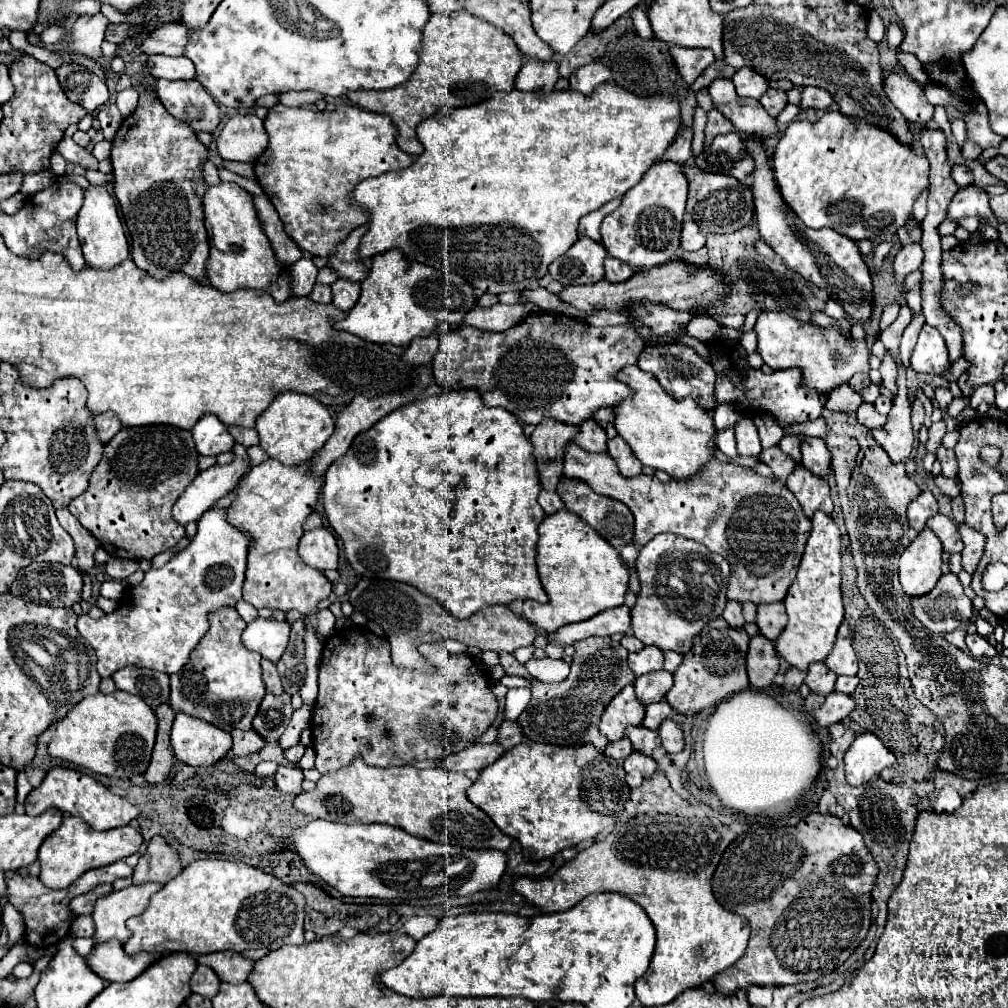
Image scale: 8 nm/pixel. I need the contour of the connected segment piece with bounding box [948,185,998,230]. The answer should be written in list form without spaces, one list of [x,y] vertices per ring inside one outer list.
[[[968,185],[968,187],[962,187],[950,207],[948,207],[948,219],[952,221],[958,221],[960,217],[966,217],[966,215],[978,215],[978,217],[986,217],[989,223],[996,230],[998,228],[998,222],[994,217],[990,205],[988,205],[988,193],[976,185]]]

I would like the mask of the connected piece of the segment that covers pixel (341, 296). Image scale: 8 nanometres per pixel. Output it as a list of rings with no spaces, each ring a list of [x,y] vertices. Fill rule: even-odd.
[[[338,279],[338,281],[332,285],[332,295],[334,295],[334,301],[332,301],[332,303],[334,303],[338,309],[348,311],[348,309],[352,309],[352,305],[356,305],[356,301],[358,301],[360,283]]]

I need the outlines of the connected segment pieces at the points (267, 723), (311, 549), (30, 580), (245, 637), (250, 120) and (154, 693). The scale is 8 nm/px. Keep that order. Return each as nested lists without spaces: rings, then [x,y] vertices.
[[[266,693],[252,725],[266,741],[278,741],[290,723],[292,711],[294,709],[288,693],[282,693],[280,697]]]
[[[320,527],[314,531],[306,531],[298,545],[298,555],[302,561],[310,567],[316,567],[320,571],[326,569],[338,569],[338,543],[336,537]]]
[[[30,563],[18,573],[10,593],[30,603],[72,607],[82,601],[82,575],[72,565]]]
[[[254,619],[242,633],[242,643],[246,649],[260,653],[270,661],[278,661],[288,645],[290,625],[276,619]]]
[[[254,113],[234,115],[224,125],[220,137],[216,139],[218,153],[226,161],[256,161],[268,145],[268,135],[262,119]]]
[[[128,665],[124,669],[118,669],[112,675],[112,679],[114,679],[118,689],[142,697],[152,709],[156,709],[162,703],[168,703],[170,683],[168,683],[166,673]]]

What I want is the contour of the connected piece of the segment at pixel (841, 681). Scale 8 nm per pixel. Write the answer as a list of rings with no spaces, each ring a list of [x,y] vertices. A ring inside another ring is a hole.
[[[838,677],[836,681],[836,691],[844,695],[852,695],[856,687],[858,687],[858,677]]]

